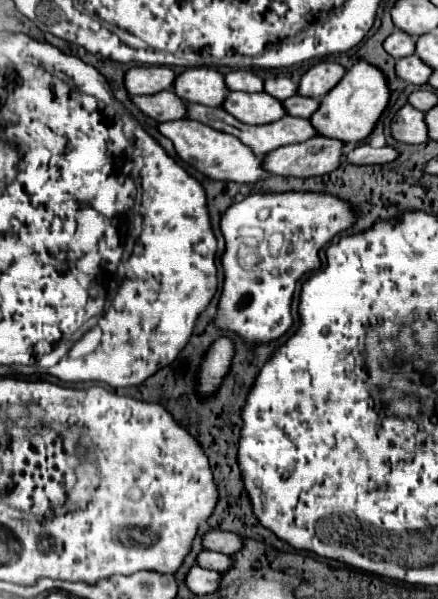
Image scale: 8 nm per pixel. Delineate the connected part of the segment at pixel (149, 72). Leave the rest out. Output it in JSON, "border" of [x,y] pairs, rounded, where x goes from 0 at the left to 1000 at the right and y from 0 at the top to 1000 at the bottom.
{"border":[[[322,110],[299,114],[285,124],[285,144],[299,160],[340,160],[368,150],[390,150],[400,120],[372,110]]]}

